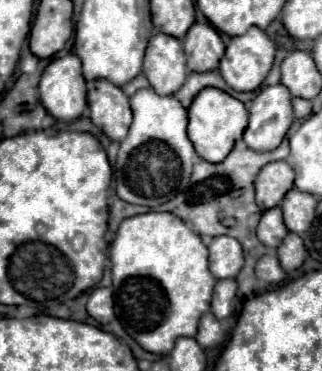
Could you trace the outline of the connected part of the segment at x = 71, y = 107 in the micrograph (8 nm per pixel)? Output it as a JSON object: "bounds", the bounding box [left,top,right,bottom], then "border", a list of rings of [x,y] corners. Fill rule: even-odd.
{"bounds":[40,54,86,122],"border":[[[76,54],[54,58],[40,78],[40,102],[62,122],[80,118],[86,108],[86,84],[82,64]]]}

